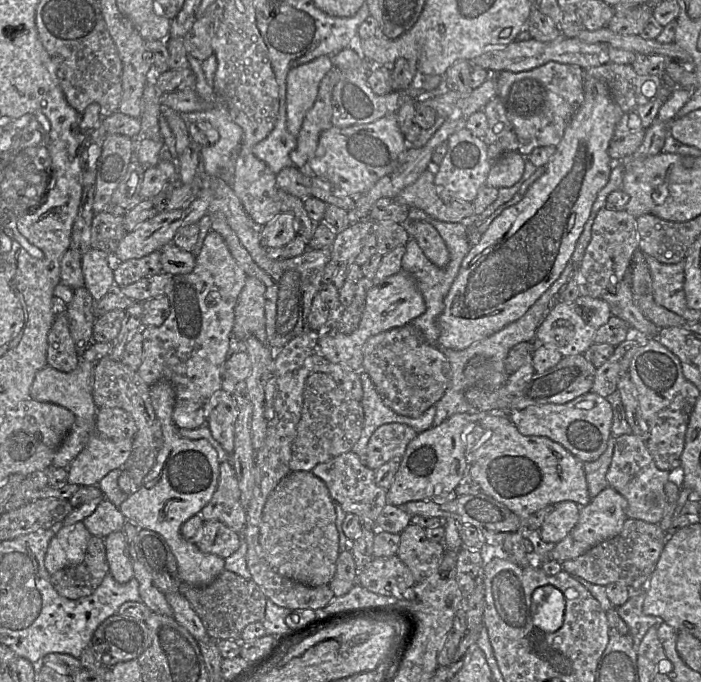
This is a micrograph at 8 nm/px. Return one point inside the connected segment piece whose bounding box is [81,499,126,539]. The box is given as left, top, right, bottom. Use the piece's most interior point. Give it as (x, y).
(106, 518)

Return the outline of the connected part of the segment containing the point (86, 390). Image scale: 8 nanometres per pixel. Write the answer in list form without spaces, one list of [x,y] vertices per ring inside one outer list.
[[[89,346],[82,359],[79,358],[79,364],[71,372],[61,372],[50,366],[45,366],[37,372],[33,380],[30,398],[40,402],[49,402],[62,407],[65,407],[71,411],[76,418],[81,418],[86,423],[96,424],[96,415],[98,408],[93,401],[93,374],[94,365],[96,361],[94,360],[94,353],[91,351]]]

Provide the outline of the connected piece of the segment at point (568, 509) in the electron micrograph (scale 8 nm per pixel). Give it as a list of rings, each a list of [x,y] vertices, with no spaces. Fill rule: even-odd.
[[[562,501],[545,518],[540,535],[544,542],[558,543],[563,540],[577,524],[581,507],[572,501]]]

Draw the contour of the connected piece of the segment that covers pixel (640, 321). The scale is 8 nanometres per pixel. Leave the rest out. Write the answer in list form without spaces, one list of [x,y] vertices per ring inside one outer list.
[[[623,280],[618,284],[615,293],[606,293],[602,296],[609,306],[612,315],[625,320],[636,329],[643,341],[657,338],[661,328],[650,321],[635,303],[631,286]]]

